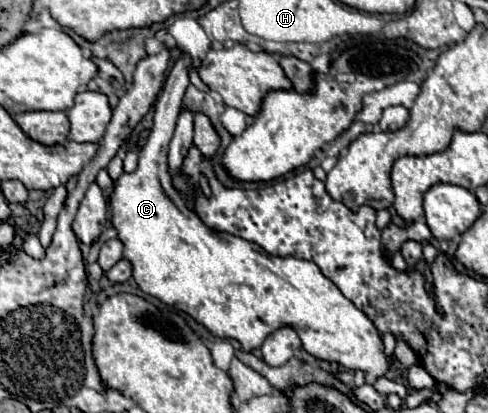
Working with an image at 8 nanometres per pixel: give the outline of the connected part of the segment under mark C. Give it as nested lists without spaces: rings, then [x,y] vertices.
[[[183,53],[169,71],[165,87],[155,103],[155,125],[145,147],[141,149],[139,167],[133,173],[123,173],[117,179],[115,189],[111,193],[113,227],[119,231],[119,239],[125,245],[123,255],[133,265],[133,279],[137,281],[139,289],[143,293],[161,299],[167,305],[187,311],[199,323],[203,323],[213,335],[223,339],[237,339],[245,351],[261,347],[261,343],[271,331],[279,329],[281,325],[289,325],[299,329],[303,349],[313,357],[341,363],[345,369],[351,371],[361,369],[365,373],[367,383],[375,383],[379,377],[385,377],[385,373],[391,369],[391,363],[385,357],[383,339],[377,327],[319,271],[319,267],[313,261],[267,255],[255,243],[249,243],[241,237],[233,237],[229,233],[215,231],[207,227],[195,213],[189,213],[185,209],[185,205],[179,199],[181,197],[179,193],[175,193],[177,201],[173,203],[169,195],[163,191],[163,187],[171,187],[171,175],[167,171],[167,147],[181,111],[183,93],[189,85],[187,77],[189,63],[191,57]]]

